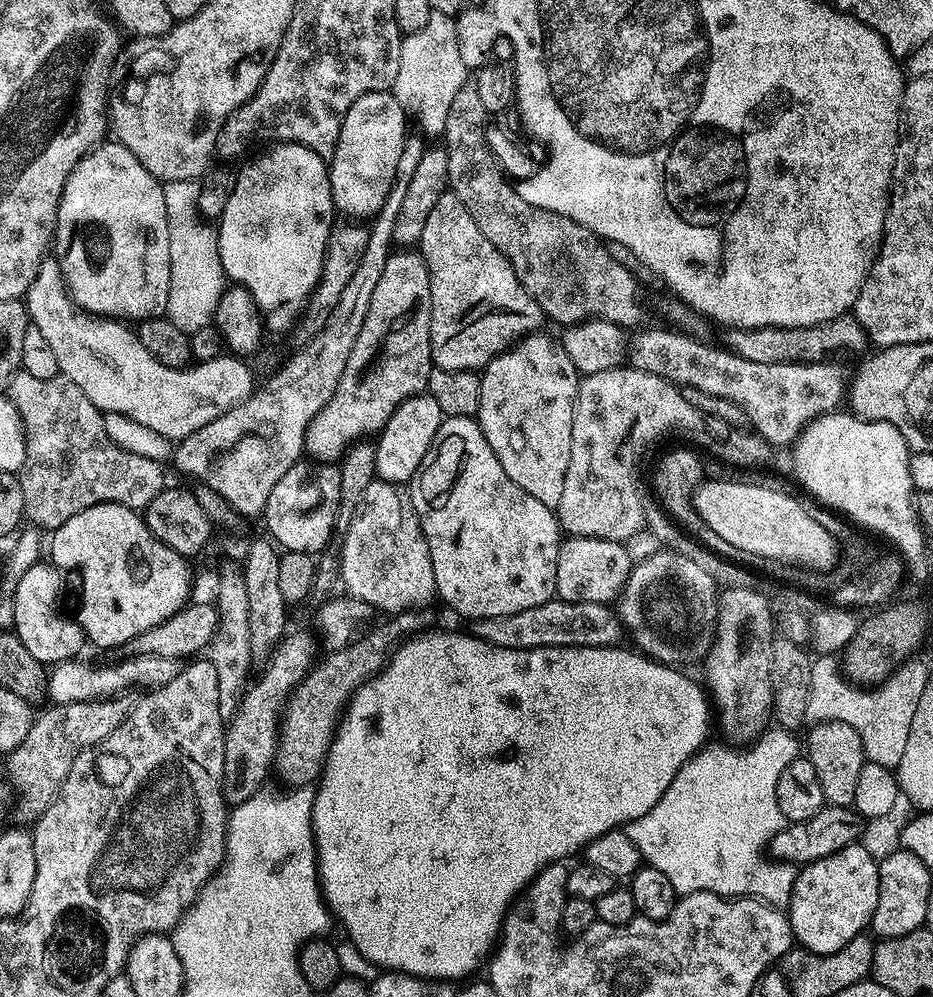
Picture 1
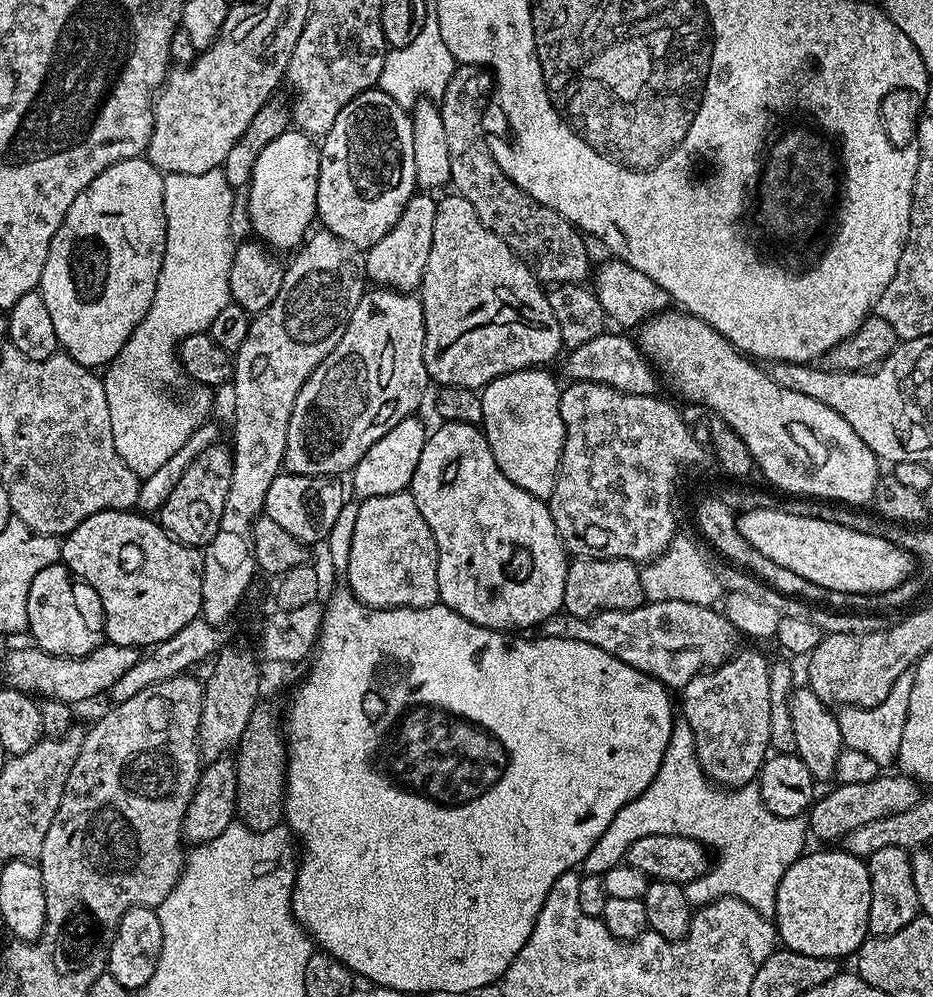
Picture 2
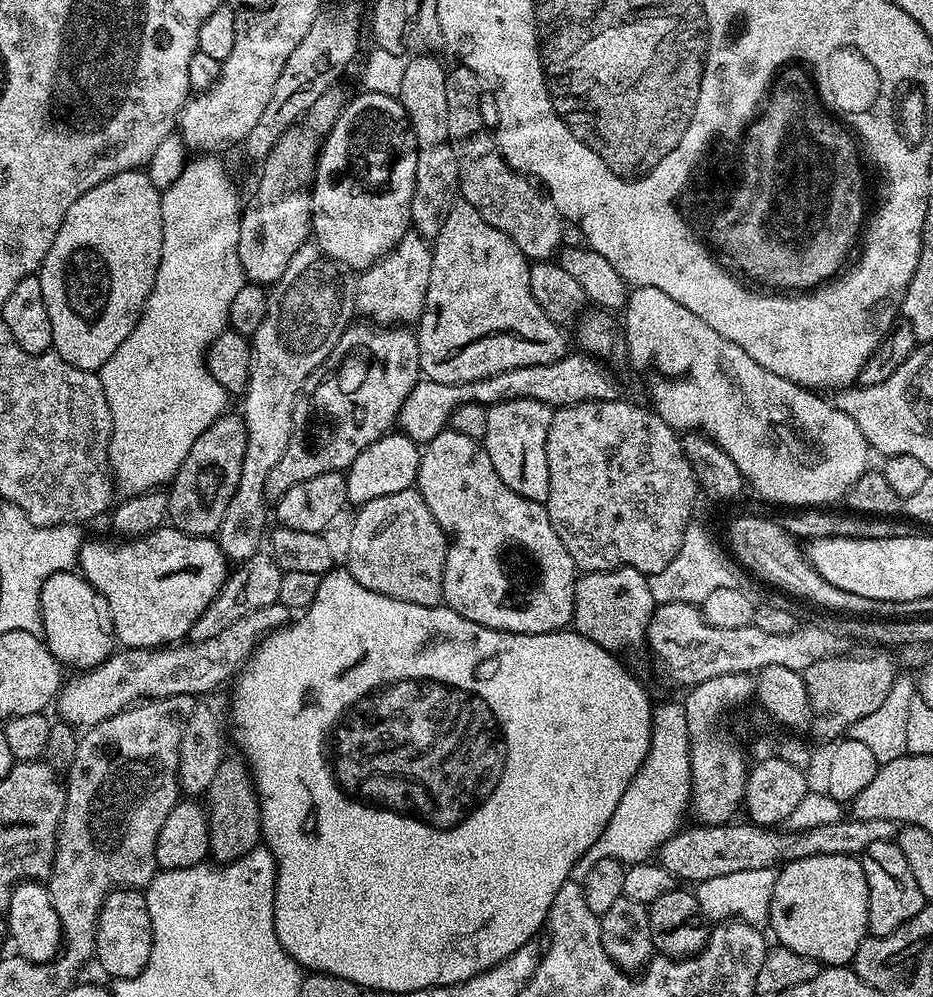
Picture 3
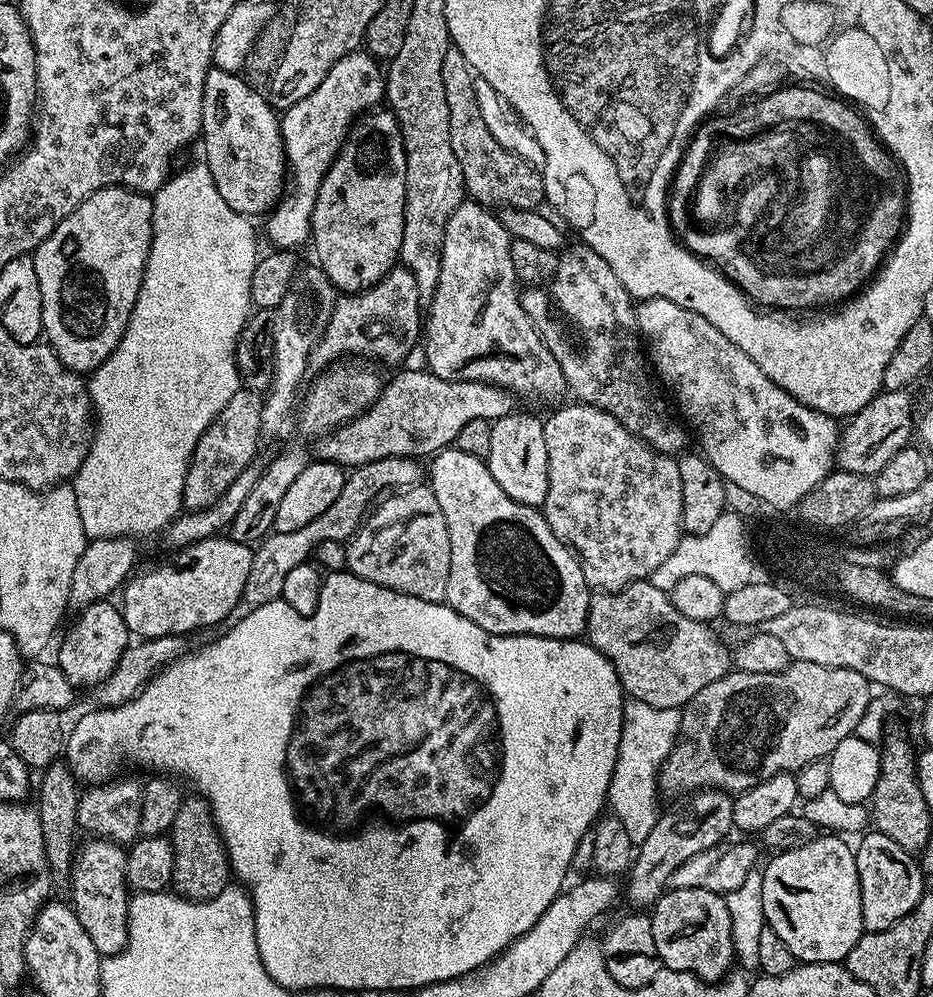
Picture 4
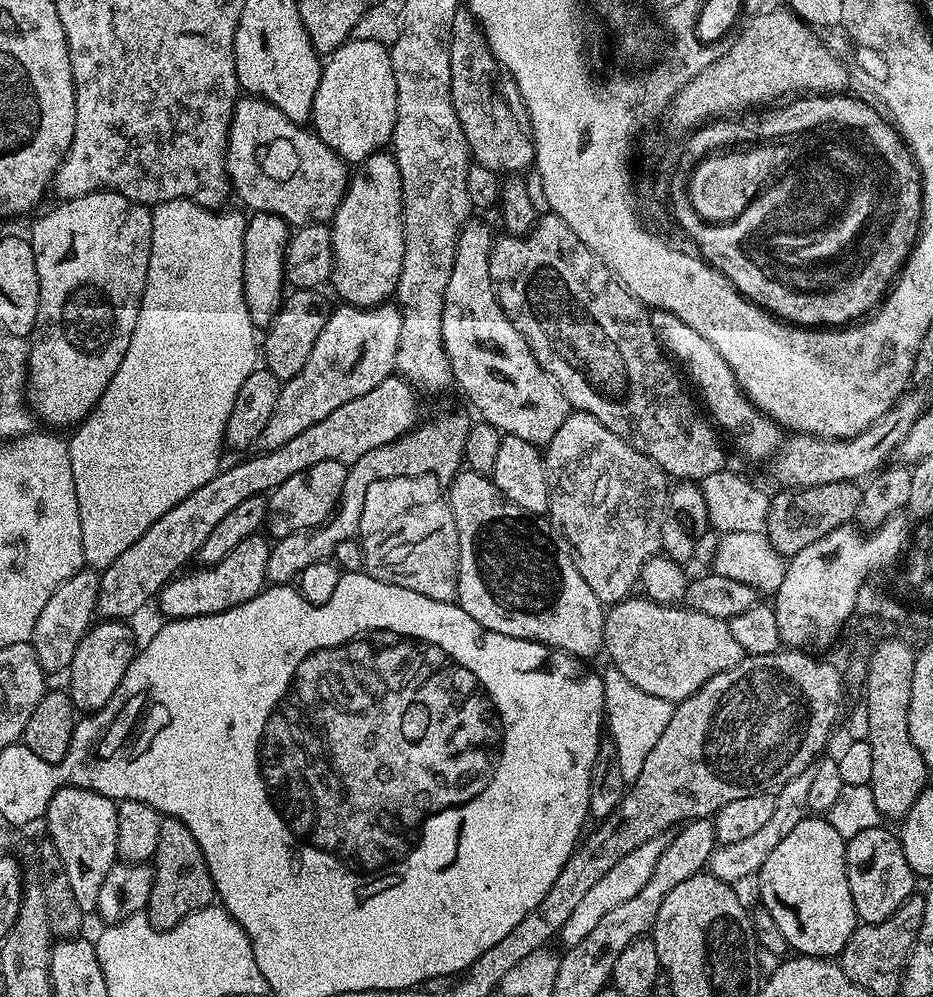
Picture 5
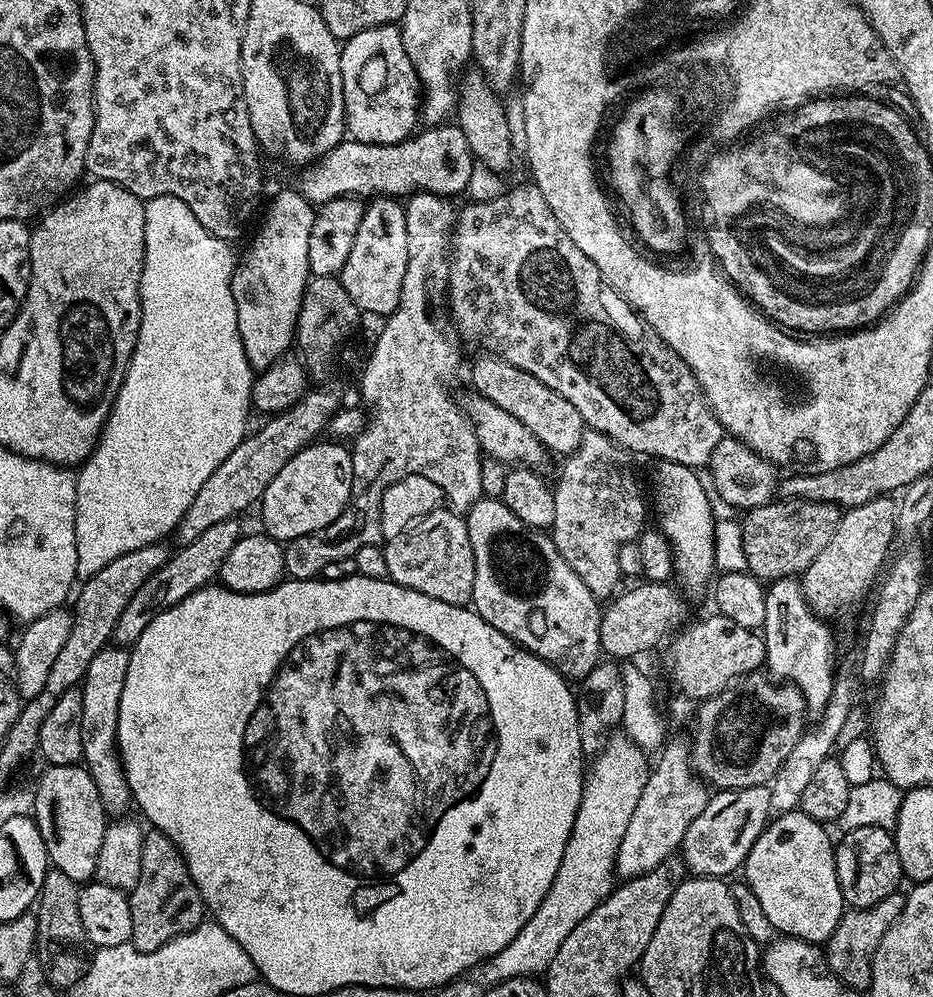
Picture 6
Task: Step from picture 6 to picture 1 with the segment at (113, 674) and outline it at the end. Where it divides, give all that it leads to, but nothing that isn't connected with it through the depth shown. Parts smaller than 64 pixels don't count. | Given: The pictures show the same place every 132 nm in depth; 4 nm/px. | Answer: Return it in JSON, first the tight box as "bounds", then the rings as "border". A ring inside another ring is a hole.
{"bounds":[13,562,86,666],"border":[[[37,562],[30,566],[17,584],[17,590],[13,594],[14,600],[14,624],[16,636],[46,666],[55,666],[75,660],[81,655],[80,651],[86,648],[86,637],[80,629],[79,623],[60,613],[60,576],[51,563]]]}

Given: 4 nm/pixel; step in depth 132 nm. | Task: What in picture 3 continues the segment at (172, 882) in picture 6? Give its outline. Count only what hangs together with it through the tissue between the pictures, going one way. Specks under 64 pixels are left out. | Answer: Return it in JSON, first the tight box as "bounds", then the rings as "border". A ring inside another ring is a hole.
{"bounds":[206,758,262,866],"border":[[[225,758],[214,774],[206,793],[210,856],[217,865],[223,866],[250,854],[262,840],[260,834],[260,800],[256,797],[256,785],[245,761]]]}

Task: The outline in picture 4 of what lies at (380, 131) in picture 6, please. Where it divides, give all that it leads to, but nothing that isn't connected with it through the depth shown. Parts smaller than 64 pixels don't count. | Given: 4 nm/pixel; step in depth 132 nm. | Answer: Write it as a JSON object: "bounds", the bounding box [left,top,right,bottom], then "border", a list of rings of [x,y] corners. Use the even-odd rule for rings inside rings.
{"bounds":[267,50,386,250],"border":[[[357,50],[338,58],[334,66],[330,66],[330,74],[322,78],[322,82],[311,94],[306,94],[302,102],[294,102],[294,106],[283,109],[279,117],[281,140],[284,143],[287,167],[290,169],[290,187],[286,194],[280,197],[279,203],[267,213],[268,240],[276,250],[296,250],[299,244],[307,245],[312,234],[312,215],[316,205],[316,191],[320,188],[322,178],[330,170],[334,158],[340,153],[346,139],[346,133],[354,121],[365,112],[375,109],[376,104],[385,99],[386,76],[375,56],[369,56],[367,51]]]}

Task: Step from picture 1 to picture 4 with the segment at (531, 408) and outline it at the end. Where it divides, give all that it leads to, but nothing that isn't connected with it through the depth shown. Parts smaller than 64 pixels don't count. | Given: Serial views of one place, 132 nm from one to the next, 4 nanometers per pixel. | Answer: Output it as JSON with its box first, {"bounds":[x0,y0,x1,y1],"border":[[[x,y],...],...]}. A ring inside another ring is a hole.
{"bounds":[486,410,548,508],"border":[[[514,410],[502,418],[492,421],[490,450],[486,463],[494,482],[514,498],[531,508],[543,505],[548,489],[548,459],[546,458],[546,434],[544,420],[528,412]]]}

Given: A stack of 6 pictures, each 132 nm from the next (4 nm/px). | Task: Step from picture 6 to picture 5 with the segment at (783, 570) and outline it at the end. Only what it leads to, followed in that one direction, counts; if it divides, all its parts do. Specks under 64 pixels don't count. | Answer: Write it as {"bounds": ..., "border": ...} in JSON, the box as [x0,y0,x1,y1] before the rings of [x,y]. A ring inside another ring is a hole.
{"bounds":[766,480,862,558],"border":[[[851,480],[826,482],[826,486],[780,490],[771,497],[766,533],[774,550],[785,558],[798,554],[810,542],[818,542],[830,530],[838,530],[843,524],[852,524],[862,502],[862,488]]]}

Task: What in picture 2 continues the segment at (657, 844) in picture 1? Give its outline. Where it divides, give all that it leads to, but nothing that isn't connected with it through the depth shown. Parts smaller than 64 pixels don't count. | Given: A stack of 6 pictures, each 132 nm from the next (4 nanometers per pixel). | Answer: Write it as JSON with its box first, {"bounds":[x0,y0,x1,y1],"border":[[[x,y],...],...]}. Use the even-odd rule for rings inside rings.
{"bounds":[582,718,810,918],"border":[[[682,718],[673,719],[670,742],[666,746],[666,754],[662,758],[662,766],[654,782],[650,782],[650,786],[646,786],[646,790],[642,790],[642,794],[634,798],[634,802],[622,806],[622,810],[614,814],[614,822],[606,826],[606,834],[602,834],[602,838],[594,842],[590,854],[586,854],[582,865],[583,871],[588,874],[603,874],[610,871],[627,857],[628,848],[634,842],[638,842],[638,838],[646,838],[650,834],[685,836],[707,846],[714,853],[714,863],[709,867],[707,874],[683,885],[686,898],[693,906],[703,906],[724,896],[736,896],[742,902],[754,906],[758,914],[769,918],[775,917],[776,914],[776,899],[781,878],[794,861],[805,855],[804,843],[810,840],[807,819],[799,816],[782,818],[766,810],[759,783],[743,784],[742,787],[731,790],[713,784],[698,762],[694,734]]]}

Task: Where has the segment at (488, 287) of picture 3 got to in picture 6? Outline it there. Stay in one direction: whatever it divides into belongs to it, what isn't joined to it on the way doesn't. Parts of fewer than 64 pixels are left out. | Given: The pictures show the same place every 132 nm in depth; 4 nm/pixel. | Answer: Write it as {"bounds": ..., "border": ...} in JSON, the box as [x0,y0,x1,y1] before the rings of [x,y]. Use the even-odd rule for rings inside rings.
{"bounds":[472,354,586,458],"border":[[[480,354],[472,364],[472,384],[476,387],[475,395],[485,396],[494,406],[506,410],[506,414],[514,414],[549,453],[557,452],[557,457],[563,458],[578,450],[586,431],[582,414],[562,394],[538,382],[534,374],[526,374],[526,370],[518,370],[518,366],[510,366],[510,362],[497,356]]]}

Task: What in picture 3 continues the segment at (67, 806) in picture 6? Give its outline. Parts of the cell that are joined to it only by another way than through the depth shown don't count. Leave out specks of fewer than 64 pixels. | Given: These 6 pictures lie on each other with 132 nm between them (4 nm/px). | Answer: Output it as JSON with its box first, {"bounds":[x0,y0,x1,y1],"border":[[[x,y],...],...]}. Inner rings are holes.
{"bounds":[95,888,152,981],"border":[[[116,888],[104,900],[102,910],[98,914],[96,923],[96,955],[95,963],[100,963],[100,968],[106,975],[112,976],[113,981],[134,978],[142,974],[146,962],[150,958],[152,949],[152,927],[150,926],[150,910],[146,910],[146,898],[143,891],[134,888]]]}

